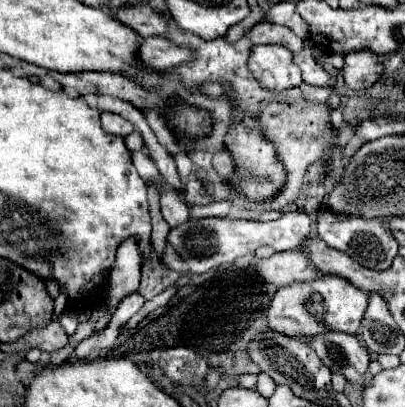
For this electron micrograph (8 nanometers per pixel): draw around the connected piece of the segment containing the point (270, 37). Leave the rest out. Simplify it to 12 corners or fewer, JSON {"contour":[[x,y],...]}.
{"contour":[[257,23],[245,31],[253,45],[277,43],[297,53],[303,39],[275,23]]}

